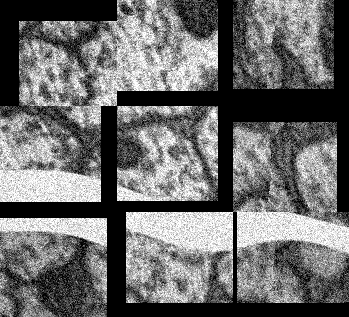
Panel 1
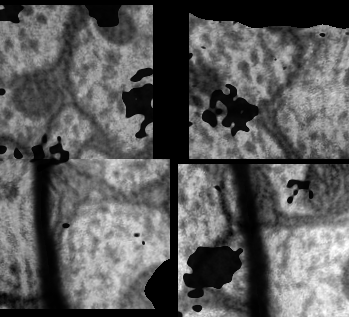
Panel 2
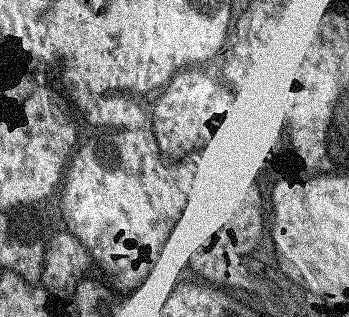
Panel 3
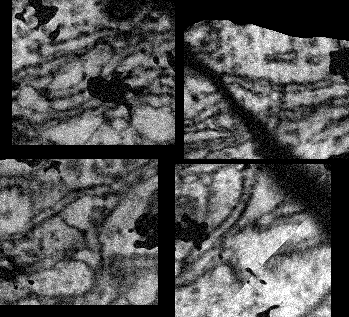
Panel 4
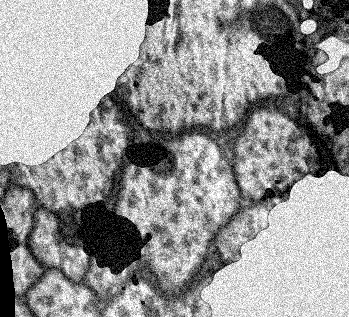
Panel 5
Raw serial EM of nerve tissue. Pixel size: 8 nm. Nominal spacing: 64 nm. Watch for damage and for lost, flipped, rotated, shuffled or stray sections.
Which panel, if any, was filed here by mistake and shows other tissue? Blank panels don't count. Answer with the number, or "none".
4

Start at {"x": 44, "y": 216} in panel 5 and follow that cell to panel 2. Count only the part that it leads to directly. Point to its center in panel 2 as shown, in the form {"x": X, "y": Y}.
{"x": 21, "y": 112}

